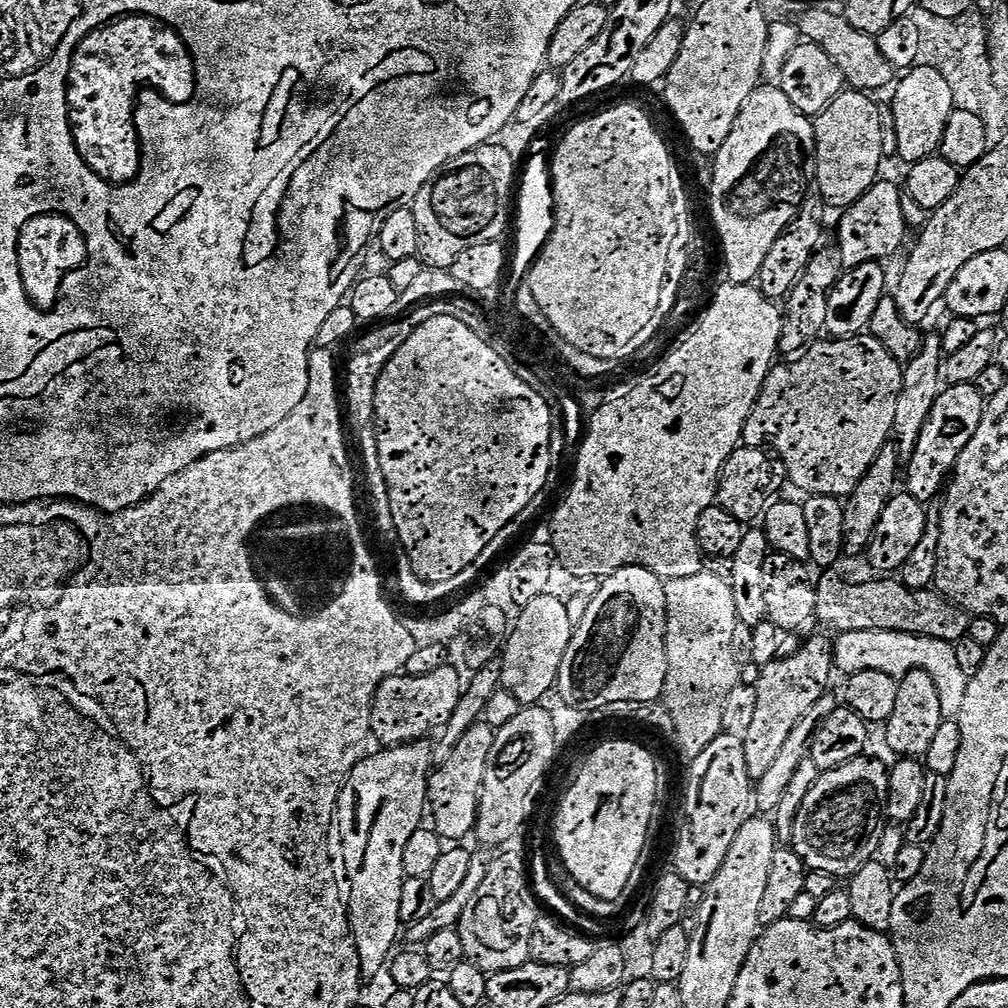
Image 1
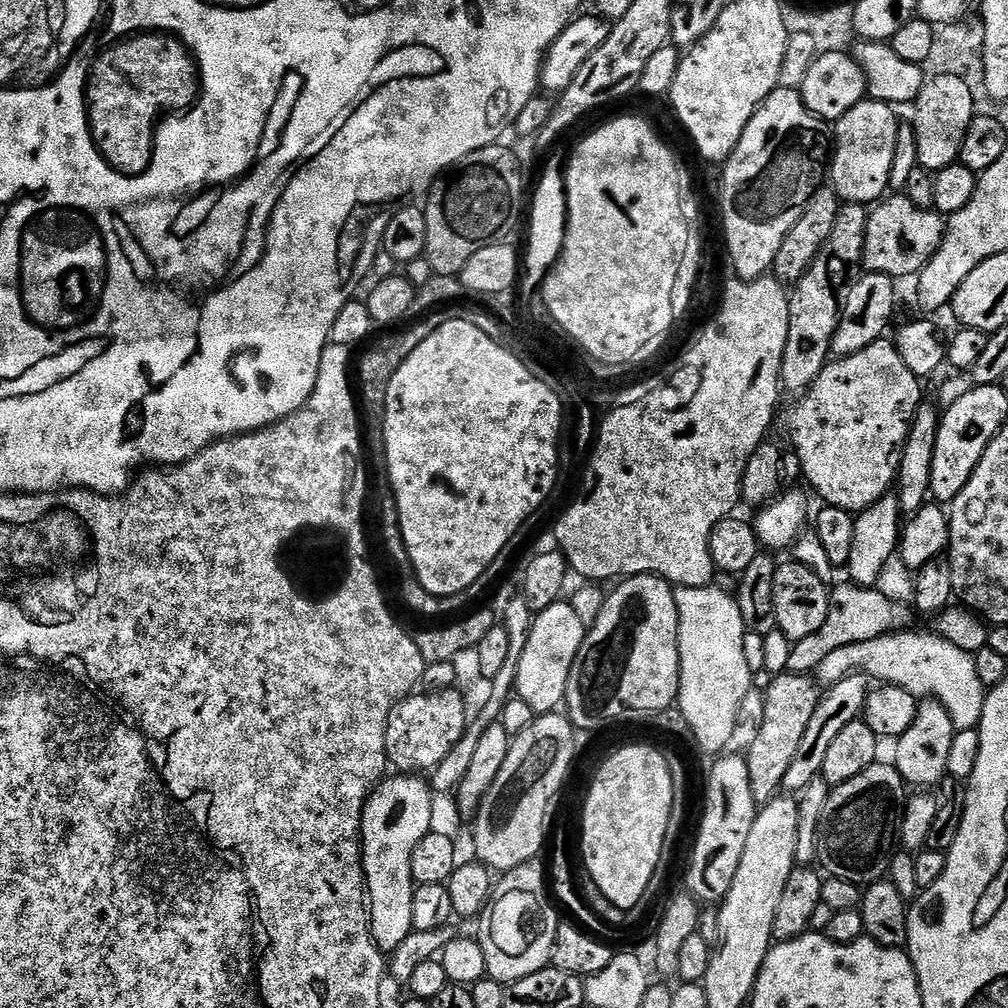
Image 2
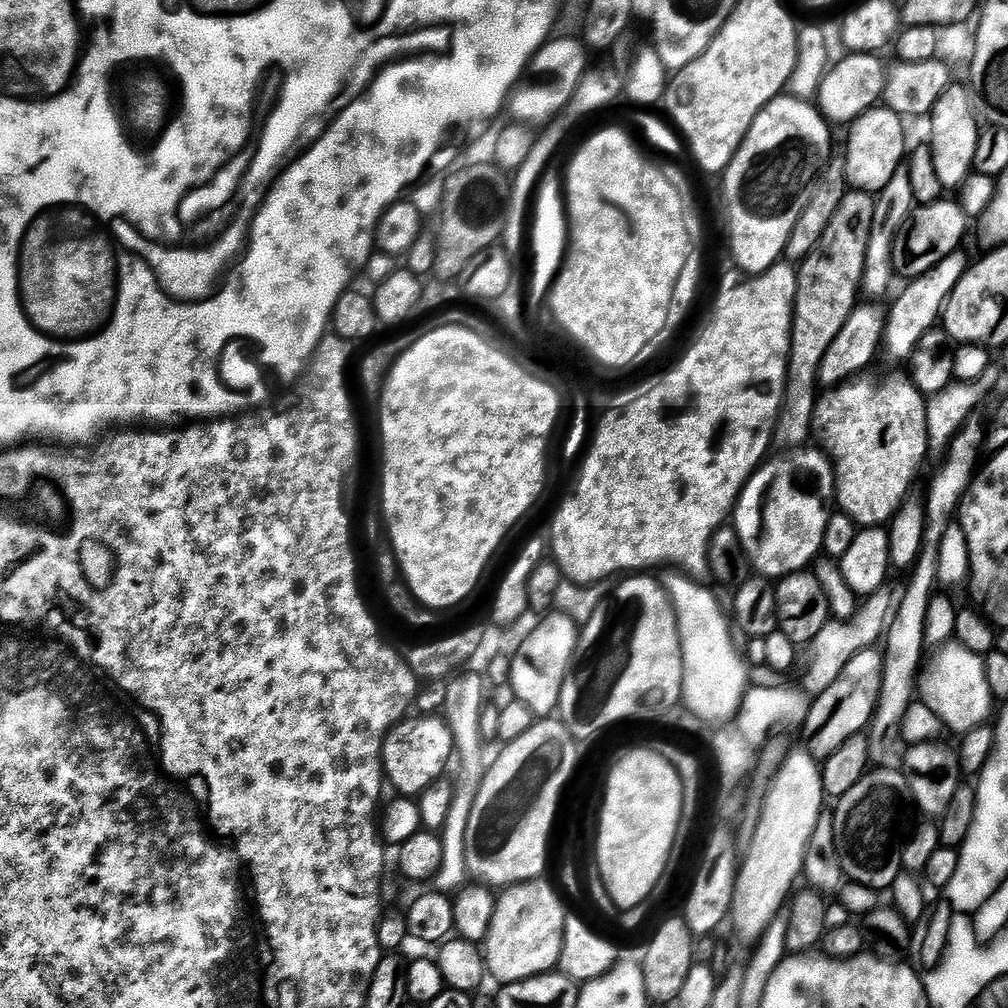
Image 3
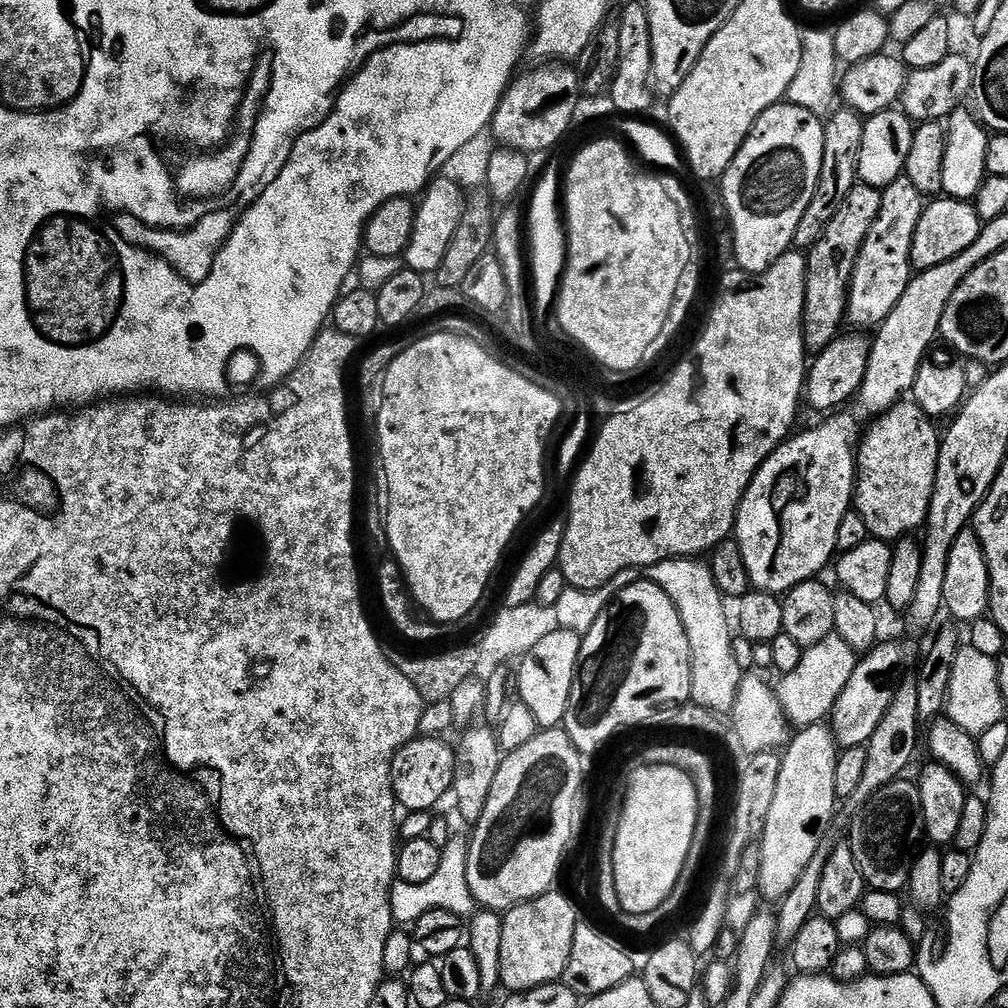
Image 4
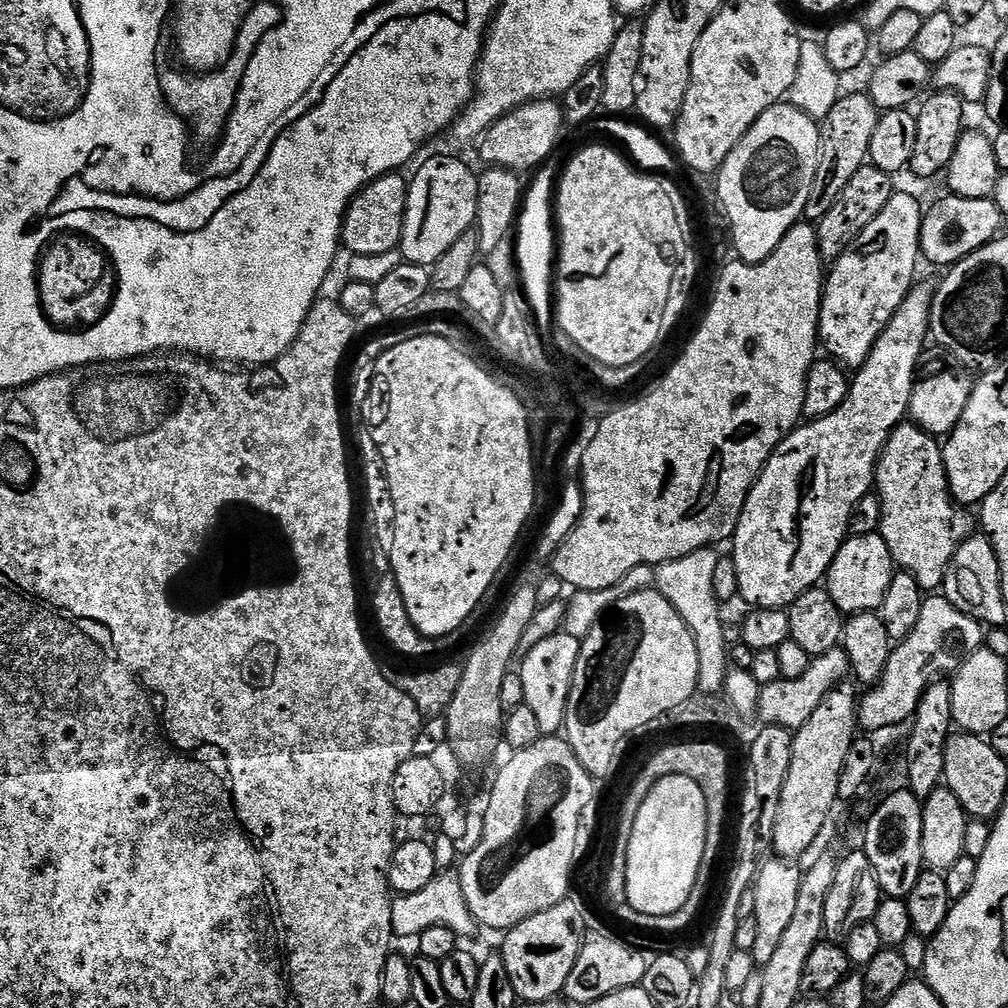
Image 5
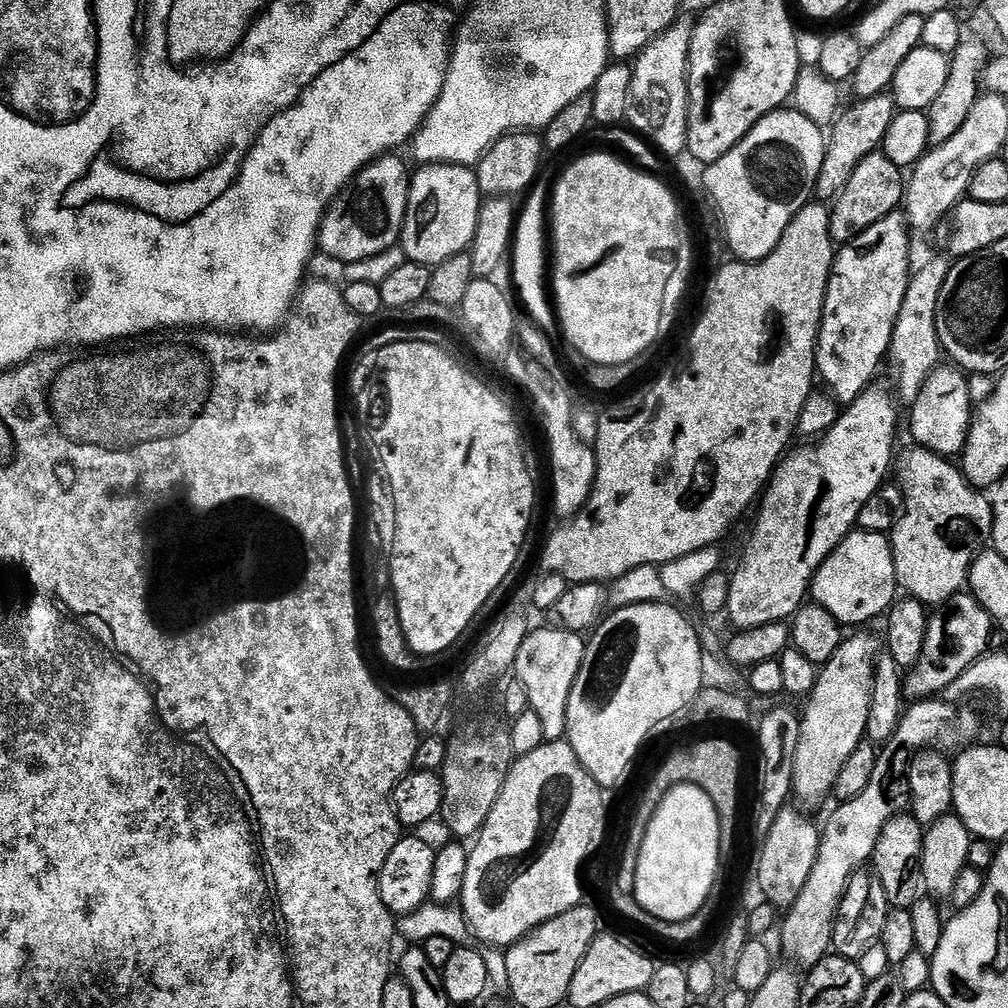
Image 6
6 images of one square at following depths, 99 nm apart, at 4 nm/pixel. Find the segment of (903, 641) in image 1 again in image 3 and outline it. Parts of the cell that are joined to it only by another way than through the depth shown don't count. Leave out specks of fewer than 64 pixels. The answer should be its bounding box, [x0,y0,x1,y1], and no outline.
[918,642,994,734]

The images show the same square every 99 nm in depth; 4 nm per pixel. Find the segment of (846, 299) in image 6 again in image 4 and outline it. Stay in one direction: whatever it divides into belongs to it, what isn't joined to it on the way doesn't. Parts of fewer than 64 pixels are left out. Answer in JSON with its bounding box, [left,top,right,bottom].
[847,175,926,329]

